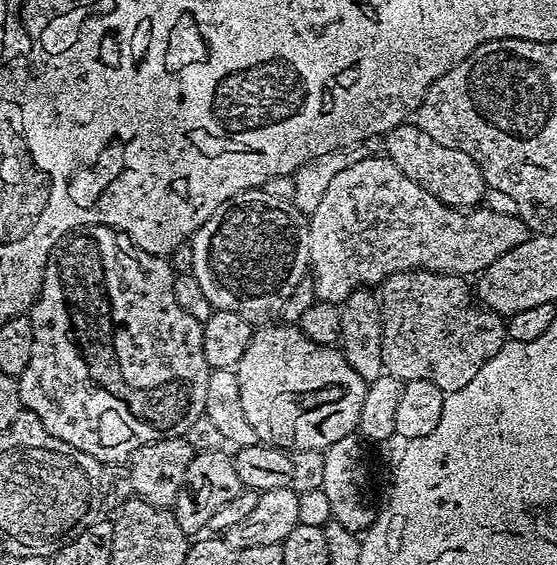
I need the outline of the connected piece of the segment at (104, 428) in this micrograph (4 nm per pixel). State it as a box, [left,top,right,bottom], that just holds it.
[17,225,211,463]

